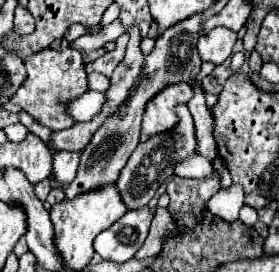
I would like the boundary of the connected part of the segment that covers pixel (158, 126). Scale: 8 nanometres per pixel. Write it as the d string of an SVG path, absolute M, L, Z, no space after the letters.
M174 84L174 86L164 88L158 96L154 96L146 104L146 112L142 120L142 134L154 136L154 134L162 134L174 128L174 124L178 124L176 106L188 104L192 96L194 96L194 90L190 84Z

